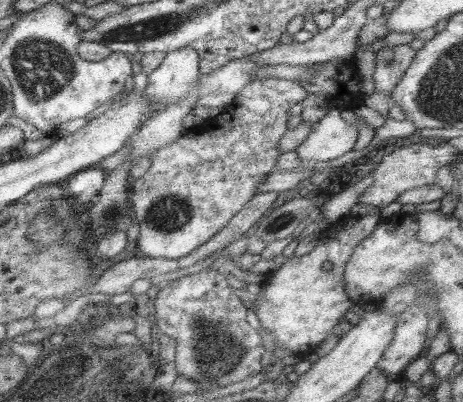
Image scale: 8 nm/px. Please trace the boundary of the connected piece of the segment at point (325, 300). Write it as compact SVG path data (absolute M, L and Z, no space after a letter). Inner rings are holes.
M378 215L355 216L351 218L339 231L333 236L325 238L323 242L317 242L317 246L303 256L287 259L277 270L272 271L264 277L259 285L260 289L254 295L254 314L267 332L271 332L275 346L287 348L290 353L295 352L313 352L316 346L331 332L336 330L337 322L343 318L343 315L354 305L346 295L342 276L345 264L349 261L353 249L375 228L375 225L381 220ZM331 262L331 268L325 271L323 264Z

